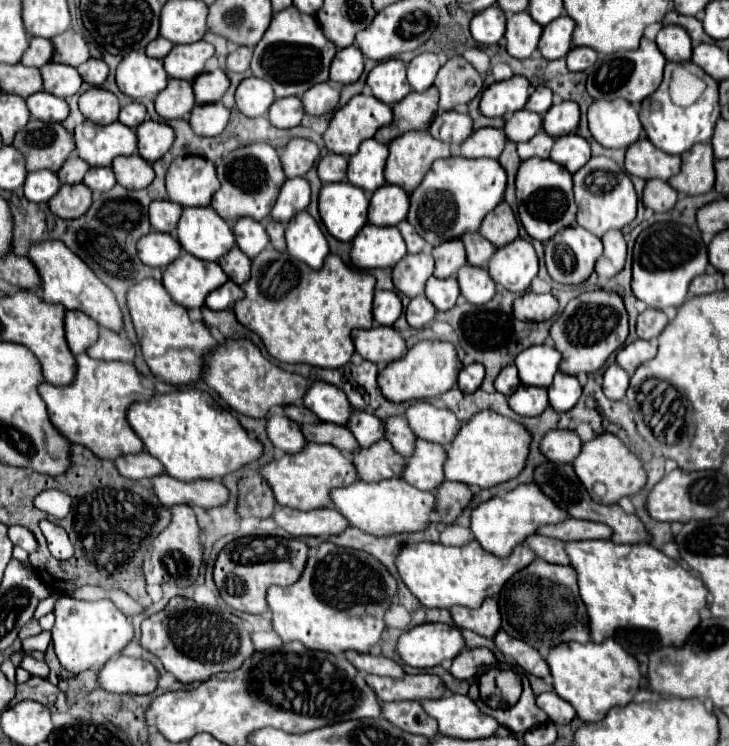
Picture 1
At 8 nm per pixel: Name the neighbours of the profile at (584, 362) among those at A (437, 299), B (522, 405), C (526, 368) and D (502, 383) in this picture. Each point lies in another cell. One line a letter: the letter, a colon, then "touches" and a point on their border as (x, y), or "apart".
A: apart
B: apart
C: touches (560, 354)
D: apart

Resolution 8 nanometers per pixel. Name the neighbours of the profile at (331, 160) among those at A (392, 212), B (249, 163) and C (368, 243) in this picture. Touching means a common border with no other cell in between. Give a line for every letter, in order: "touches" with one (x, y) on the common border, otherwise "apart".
A: apart
B: apart
C: apart

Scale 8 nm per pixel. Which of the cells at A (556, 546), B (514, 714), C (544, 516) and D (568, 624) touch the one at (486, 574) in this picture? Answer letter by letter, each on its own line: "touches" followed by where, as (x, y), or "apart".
A: touches (530, 549)
B: apart
C: touches (492, 553)
D: touches (513, 574)

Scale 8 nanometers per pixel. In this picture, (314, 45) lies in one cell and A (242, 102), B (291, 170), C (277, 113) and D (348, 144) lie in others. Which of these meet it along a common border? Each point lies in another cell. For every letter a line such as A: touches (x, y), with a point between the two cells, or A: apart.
A: touches (266, 82)
B: apart
C: touches (290, 96)
D: apart

